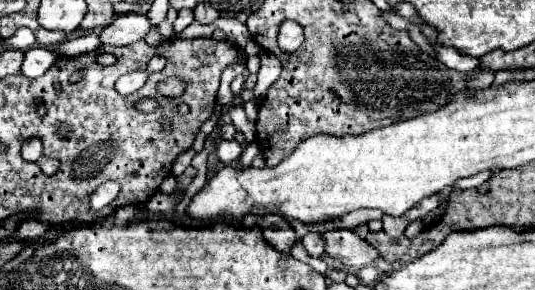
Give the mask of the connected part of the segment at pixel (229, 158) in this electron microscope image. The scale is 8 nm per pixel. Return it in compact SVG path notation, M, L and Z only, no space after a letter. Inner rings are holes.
M222 140L222 142L216 144L216 156L218 156L218 160L220 160L222 164L232 164L232 162L236 162L238 156L240 156L240 152L242 152L242 146L240 146L236 140L230 140L230 142Z

